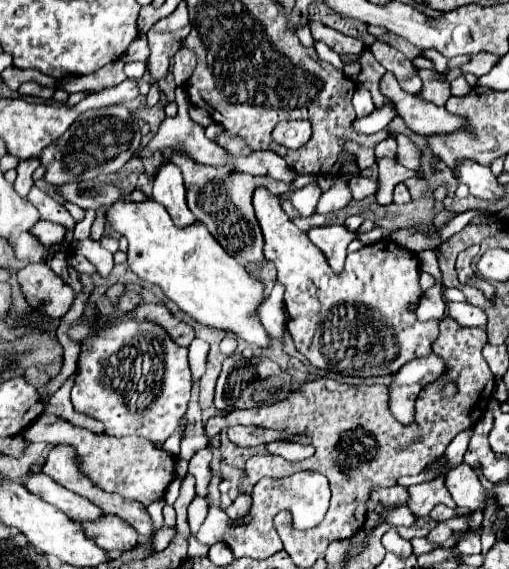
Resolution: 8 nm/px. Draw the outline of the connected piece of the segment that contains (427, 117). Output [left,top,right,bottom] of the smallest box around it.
[379,72,468,134]

